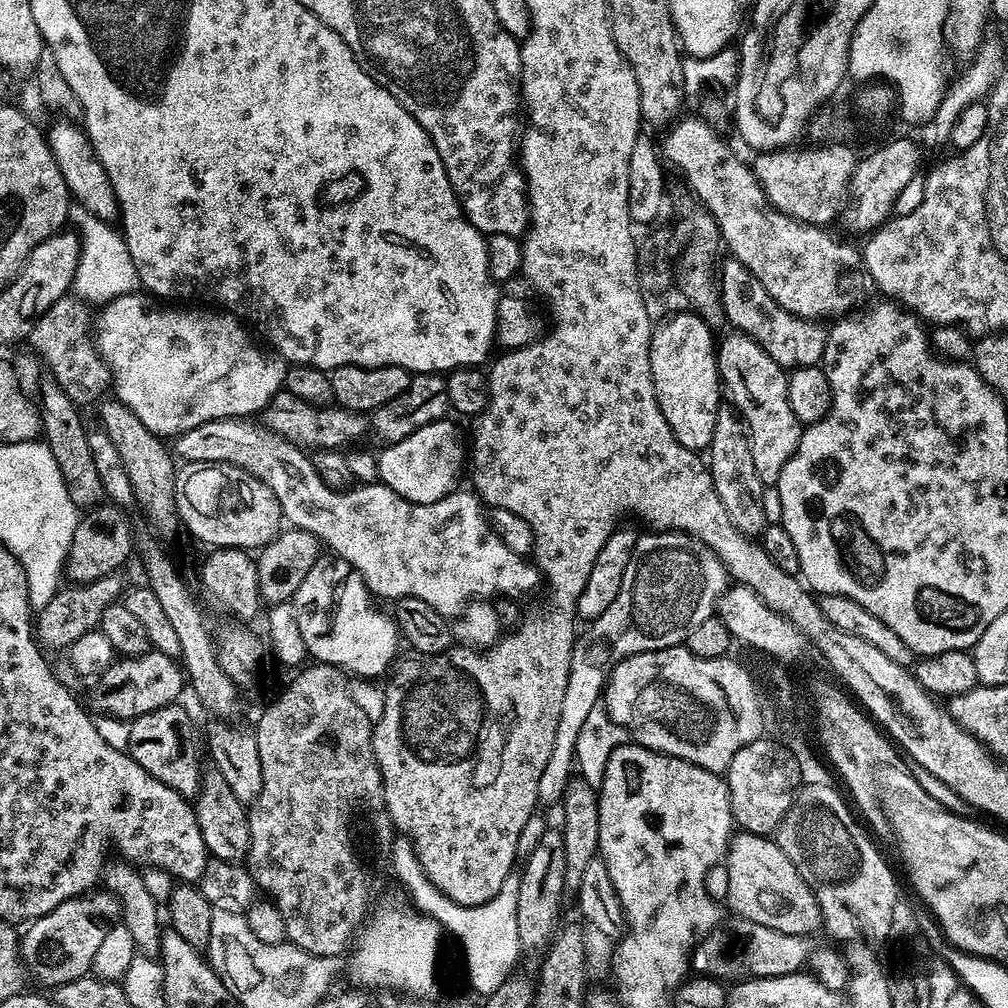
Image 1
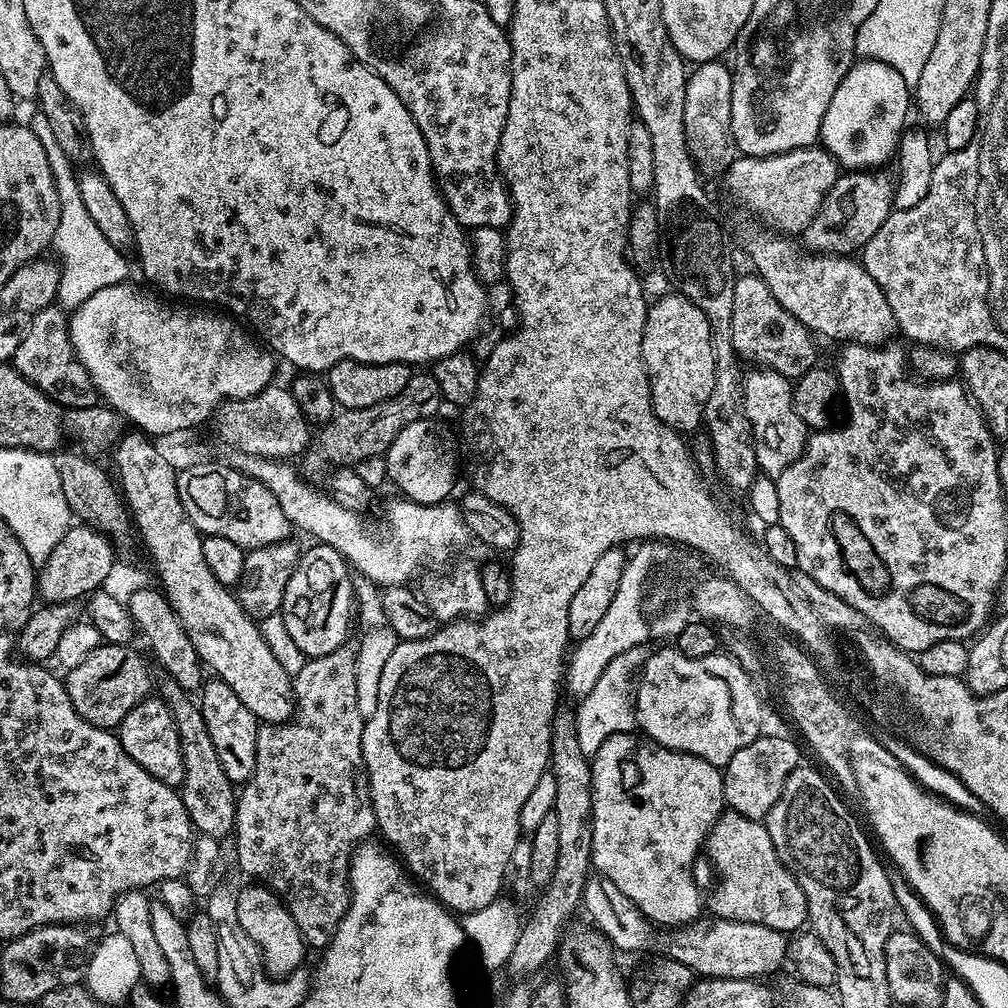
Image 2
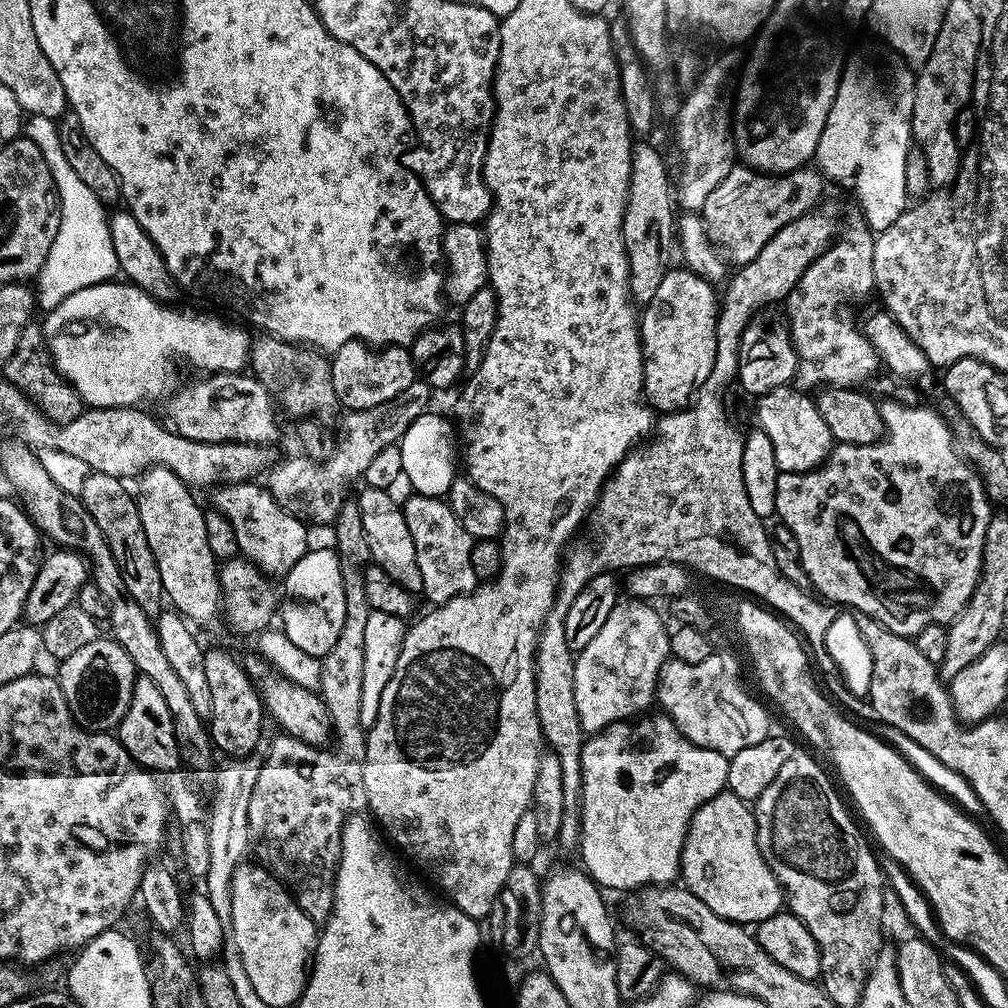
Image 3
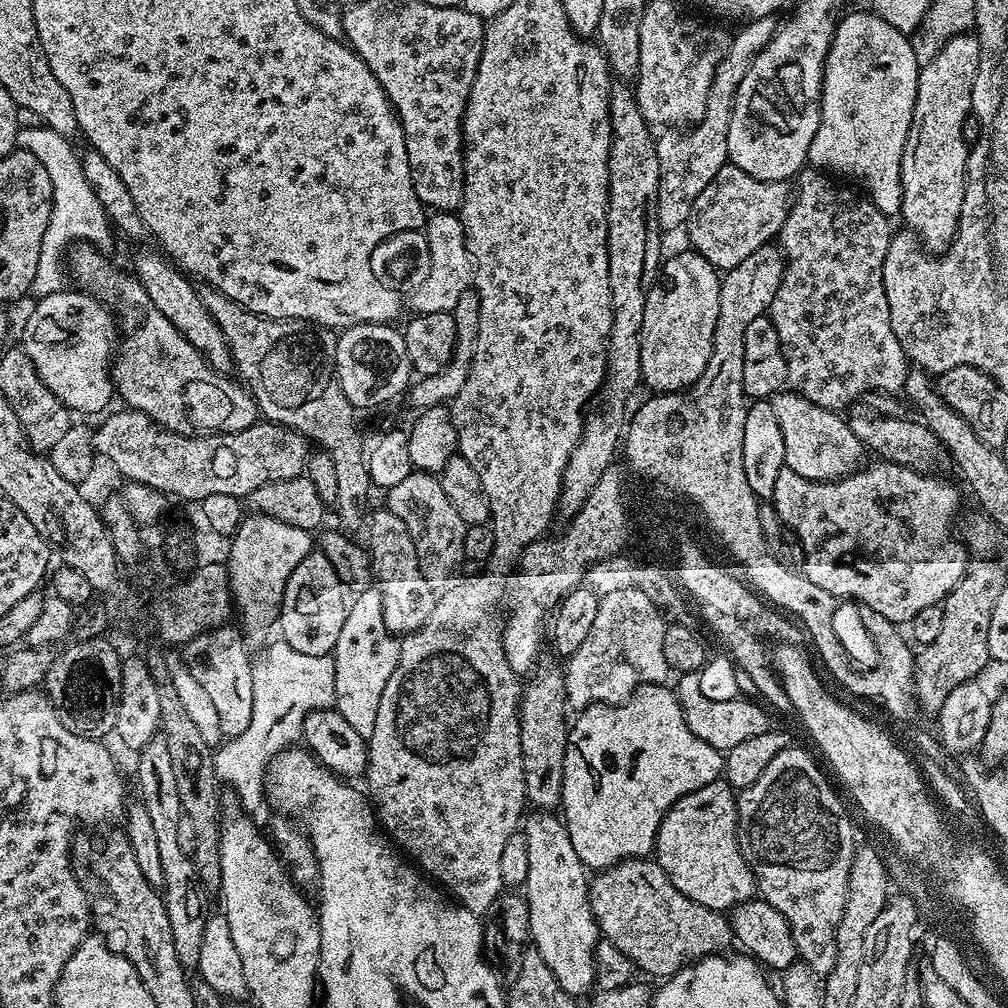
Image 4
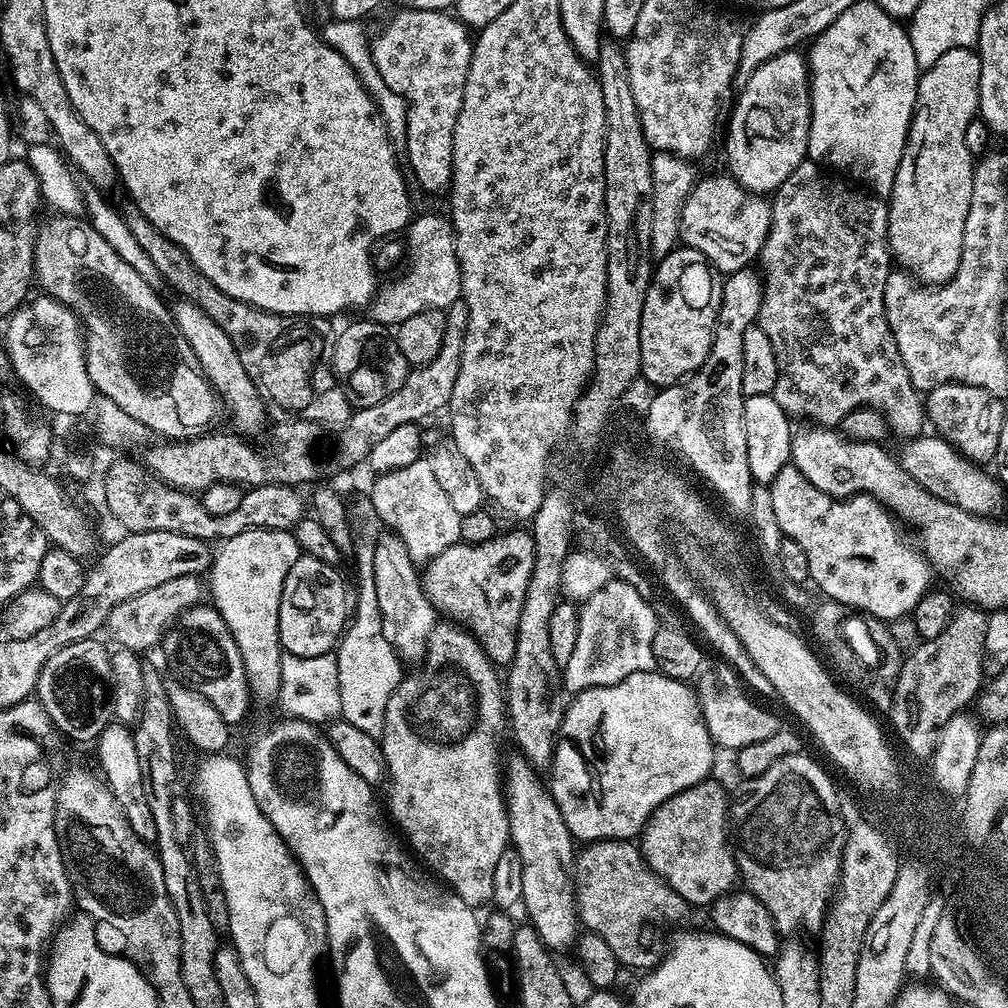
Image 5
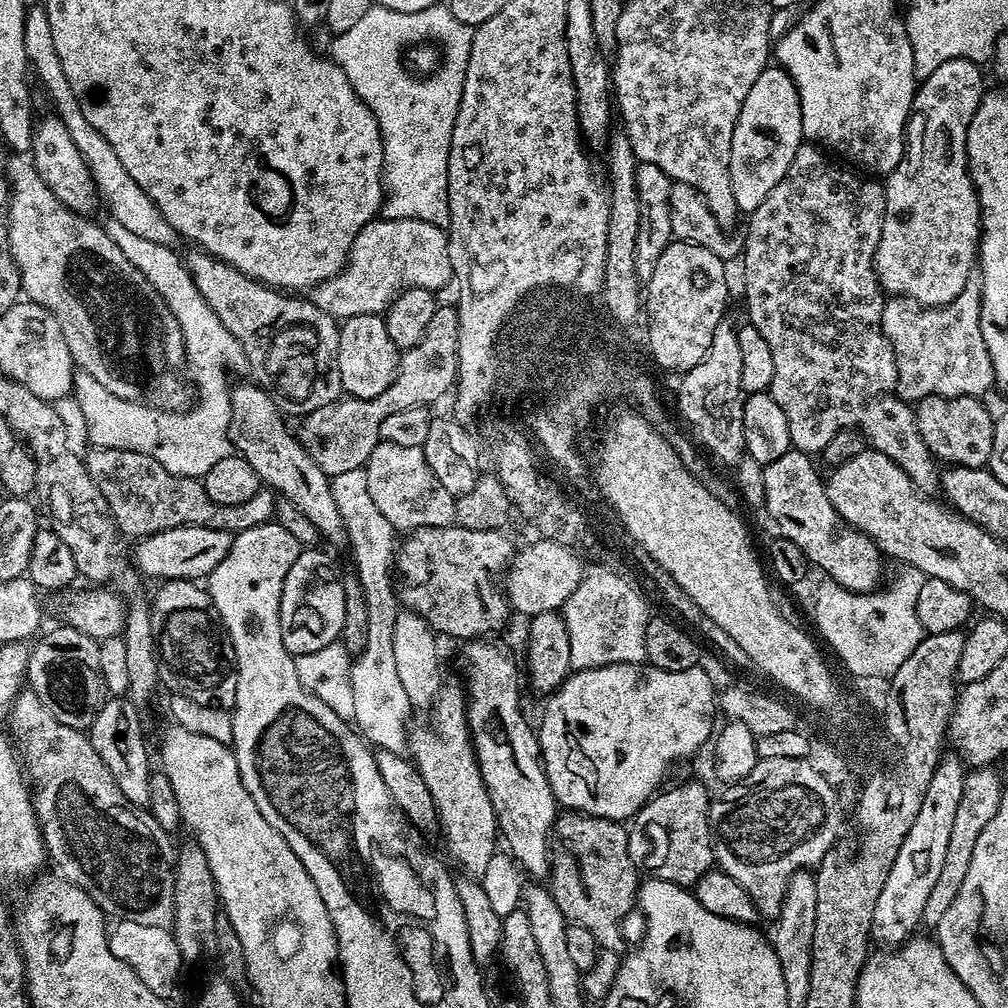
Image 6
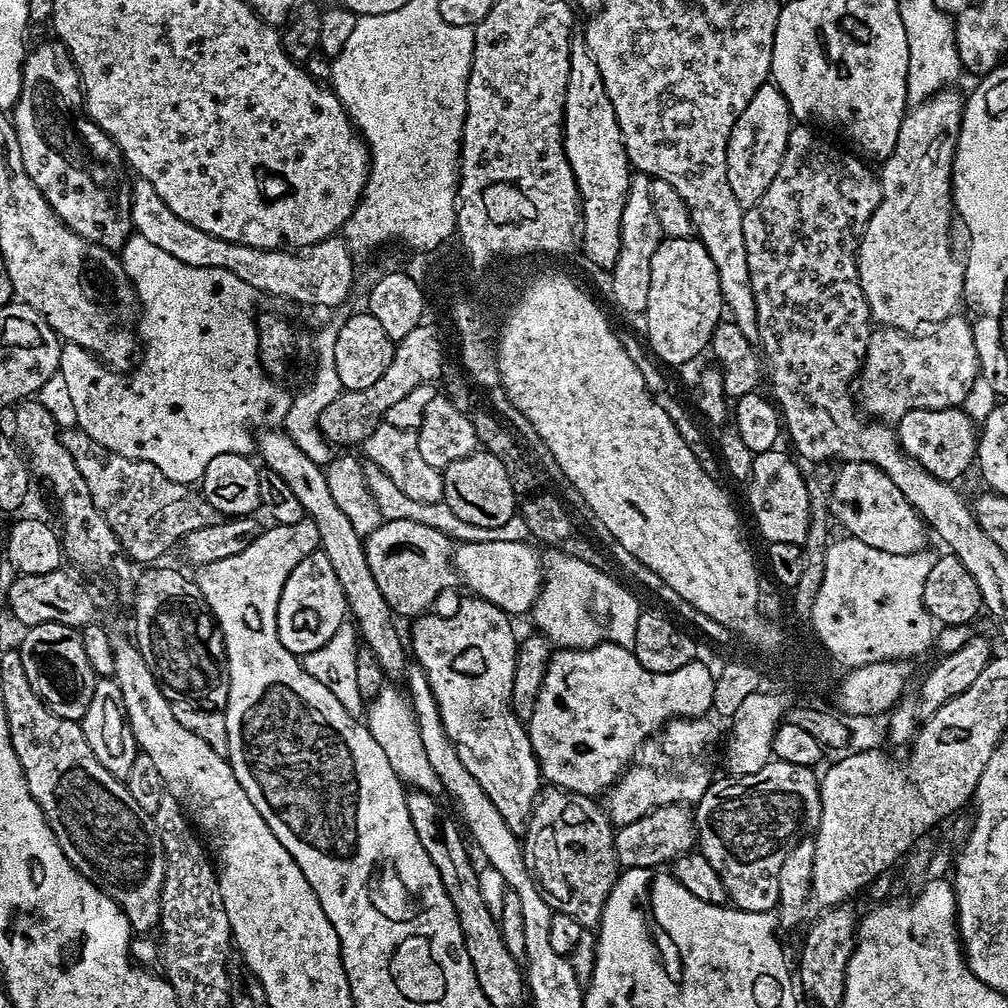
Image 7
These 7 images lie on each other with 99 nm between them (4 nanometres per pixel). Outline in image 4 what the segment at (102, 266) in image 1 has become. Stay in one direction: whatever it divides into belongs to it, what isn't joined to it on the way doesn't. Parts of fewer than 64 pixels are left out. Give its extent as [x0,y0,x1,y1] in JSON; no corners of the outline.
[16,127,114,298]

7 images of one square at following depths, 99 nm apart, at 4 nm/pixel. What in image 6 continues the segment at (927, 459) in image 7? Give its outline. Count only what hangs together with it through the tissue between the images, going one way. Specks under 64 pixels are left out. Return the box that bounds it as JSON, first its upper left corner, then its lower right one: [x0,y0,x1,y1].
[915,396,996,468]

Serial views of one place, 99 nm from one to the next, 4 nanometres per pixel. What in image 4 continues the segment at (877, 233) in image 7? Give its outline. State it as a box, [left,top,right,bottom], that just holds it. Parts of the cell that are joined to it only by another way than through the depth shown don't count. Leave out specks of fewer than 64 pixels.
[900,34,980,254]

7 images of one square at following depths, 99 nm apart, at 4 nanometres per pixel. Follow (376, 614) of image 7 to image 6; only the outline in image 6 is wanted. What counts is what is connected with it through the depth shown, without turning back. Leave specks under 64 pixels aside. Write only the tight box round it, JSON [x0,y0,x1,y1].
[228,383,347,545]

